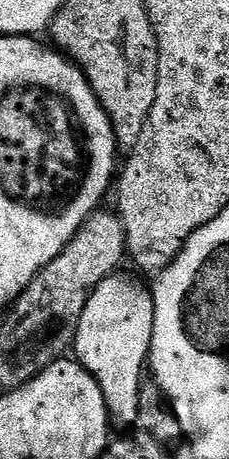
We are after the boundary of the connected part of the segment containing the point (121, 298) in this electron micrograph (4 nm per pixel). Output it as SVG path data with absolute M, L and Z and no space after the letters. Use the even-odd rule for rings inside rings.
M116 273L105 277L101 281L101 285L97 285L97 289L93 289L93 293L89 297L89 301L85 305L85 309L81 313L81 321L77 325L77 333L75 334L75 341L73 344L74 358L86 369L92 377L97 381L97 385L101 389L101 393L105 397L105 409L107 410L107 418L110 426L115 427L127 427L123 429L134 428L137 424L137 413L139 412L139 391L143 387L145 382L145 364L148 362L151 354L151 338L153 337L153 313L155 312L155 306L153 305L153 297L151 296L152 288L147 287L139 279L134 279L131 275L123 275L124 273Z

